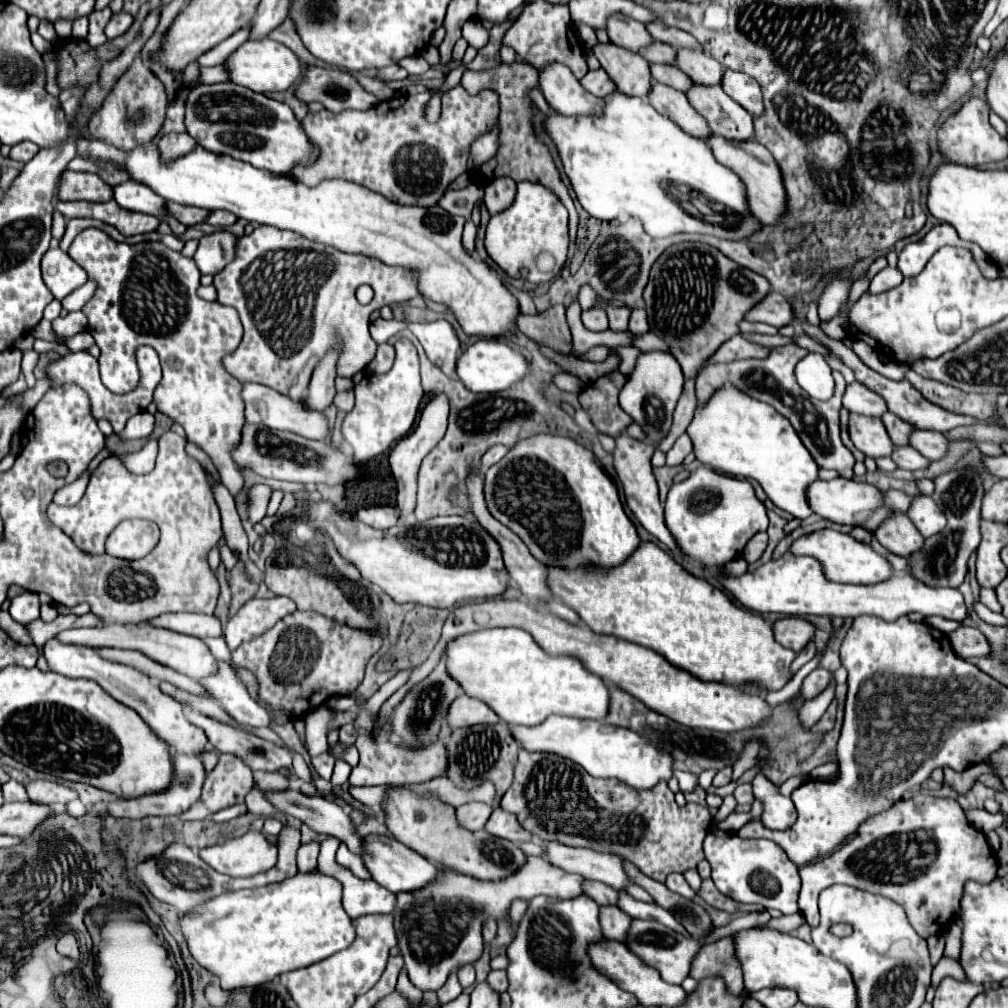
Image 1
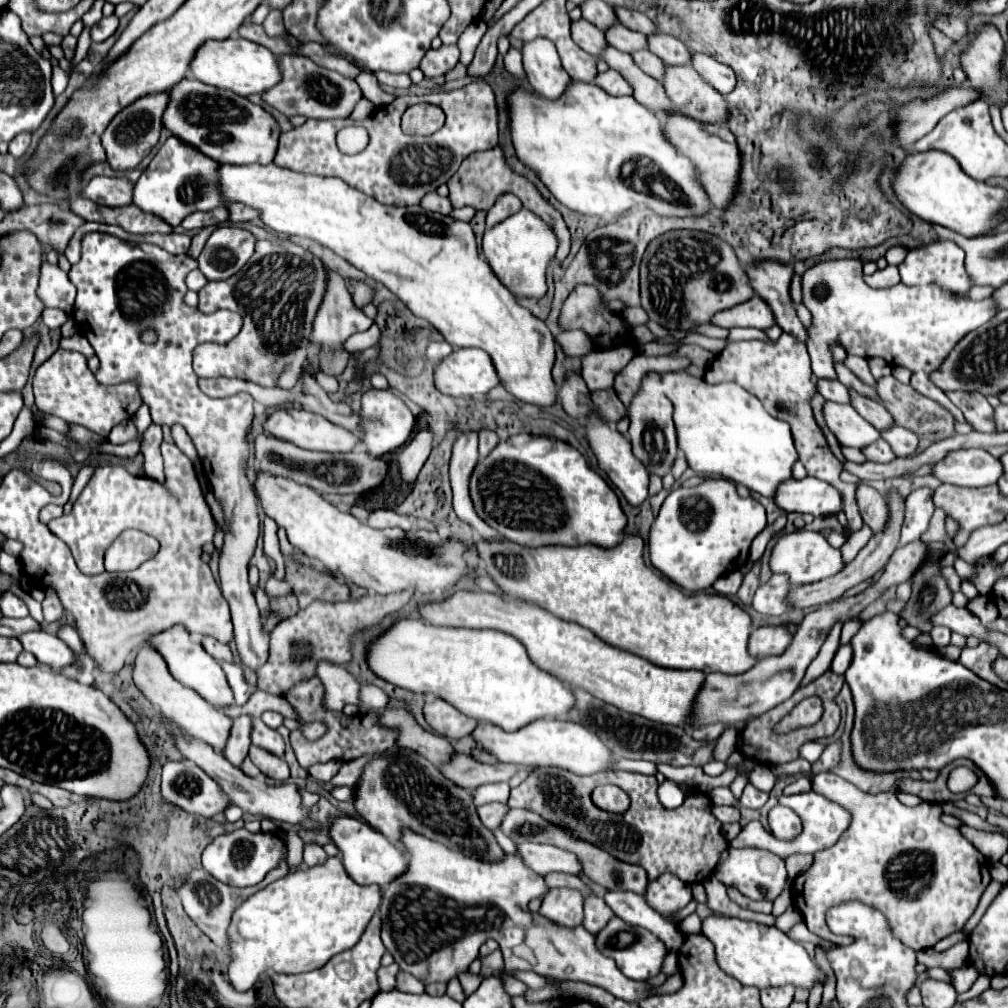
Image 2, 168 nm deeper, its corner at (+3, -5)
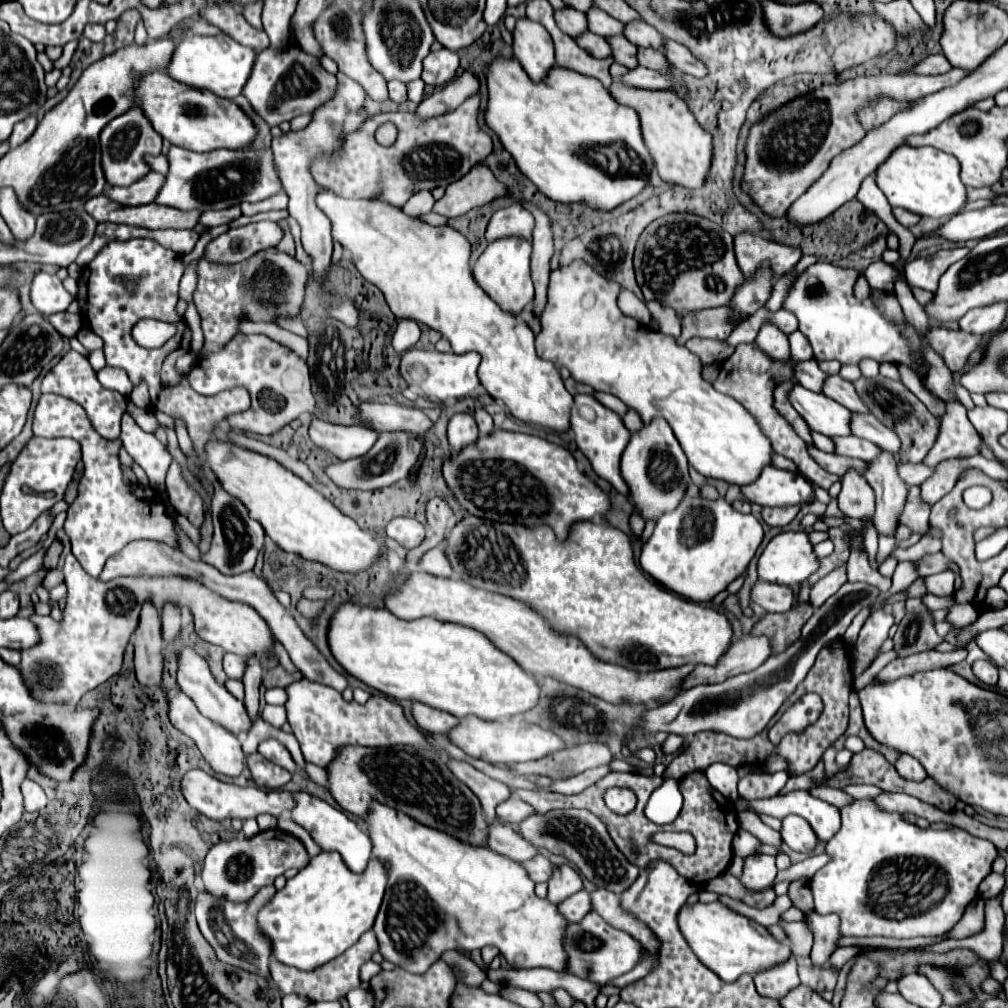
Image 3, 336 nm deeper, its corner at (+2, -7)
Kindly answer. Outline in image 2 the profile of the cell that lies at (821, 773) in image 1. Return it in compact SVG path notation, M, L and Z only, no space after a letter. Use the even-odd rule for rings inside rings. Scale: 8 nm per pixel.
M830 771L818 773L812 789L824 795L826 799L836 801L852 815L850 827L840 837L840 841L830 849L816 851L810 869L794 879L792 885L794 907L804 915L804 921L812 933L838 945L850 945L852 943L850 937L830 933L826 925L826 911L846 901L862 901L882 911L888 919L892 935L914 951L934 947L940 939L948 937L954 931L960 931L966 925L966 921L976 911L984 889L990 883L990 871L988 871L990 863L968 839L960 835L958 829L948 827L940 821L942 815L940 805L922 803L918 807L906 807L896 799L894 793L876 793L876 795L864 793L846 779Z

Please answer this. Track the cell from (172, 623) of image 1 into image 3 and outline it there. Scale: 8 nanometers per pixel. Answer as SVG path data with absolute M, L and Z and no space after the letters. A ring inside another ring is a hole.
M225 653L225 657L223 657L223 669L225 669L227 677L241 679L243 673L245 673L245 661L243 661L243 657L237 657L237 655L231 655L231 653Z

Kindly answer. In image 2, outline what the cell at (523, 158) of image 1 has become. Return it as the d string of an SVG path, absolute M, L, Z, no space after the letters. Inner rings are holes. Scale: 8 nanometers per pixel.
M494 147L494 149L490 149L490 151L472 153L468 159L464 159L464 163L460 165L460 171L448 181L448 189L450 189L448 199L450 199L452 207L470 205L470 207L474 207L476 211L480 211L480 209L484 209L484 211L490 209L490 207L496 203L496 199L498 199L500 195L504 195L504 193L516 195L516 197L524 203L524 207L526 207L528 211L532 211L532 213L538 215L542 221L546 221L546 223L552 227L552 231L556 233L558 251L556 251L556 255L554 255L552 261L566 259L566 255L568 255L568 251L570 251L570 231L568 231L568 227L566 227L562 215L560 215L546 199L542 199L542 195L538 193L538 189L536 189L526 177L516 175L516 173L506 165L504 153L502 153L500 147Z

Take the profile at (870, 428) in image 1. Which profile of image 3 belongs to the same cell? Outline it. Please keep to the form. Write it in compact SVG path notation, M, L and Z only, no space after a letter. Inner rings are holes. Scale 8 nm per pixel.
M795 385L789 393L789 401L813 431L827 437L851 435L851 411L827 395Z

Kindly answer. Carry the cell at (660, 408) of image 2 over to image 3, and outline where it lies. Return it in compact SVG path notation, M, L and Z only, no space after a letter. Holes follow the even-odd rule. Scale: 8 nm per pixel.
M653 417L651 423L635 431L621 457L621 475L629 485L635 507L643 513L645 519L657 519L679 505L689 483L687 469L687 457L663 417Z

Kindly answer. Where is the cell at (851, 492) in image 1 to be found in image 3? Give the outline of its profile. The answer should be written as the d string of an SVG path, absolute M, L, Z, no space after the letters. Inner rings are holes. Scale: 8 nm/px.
M765 467L759 479L751 485L741 487L741 491L747 501L759 503L763 507L803 507L817 501L813 485L803 475L777 467Z

